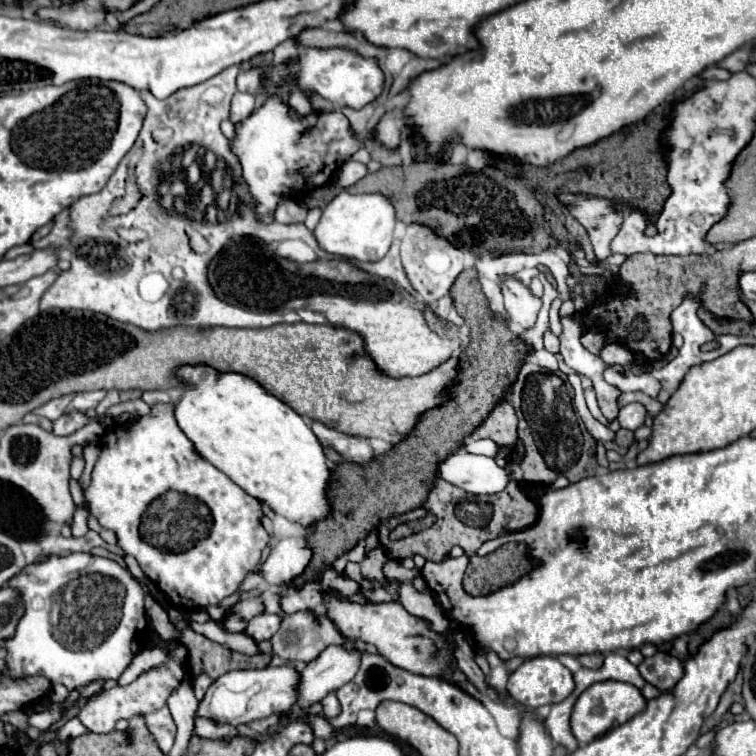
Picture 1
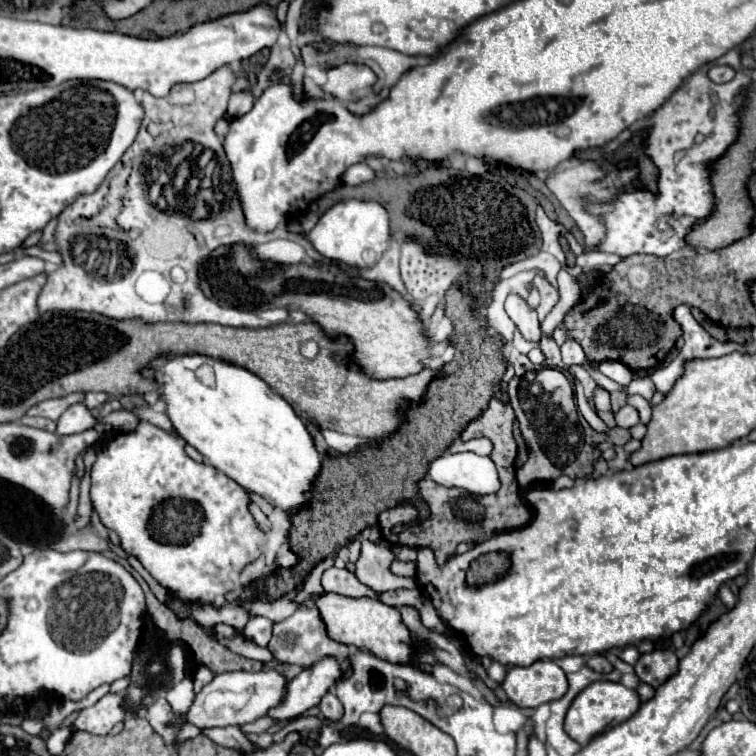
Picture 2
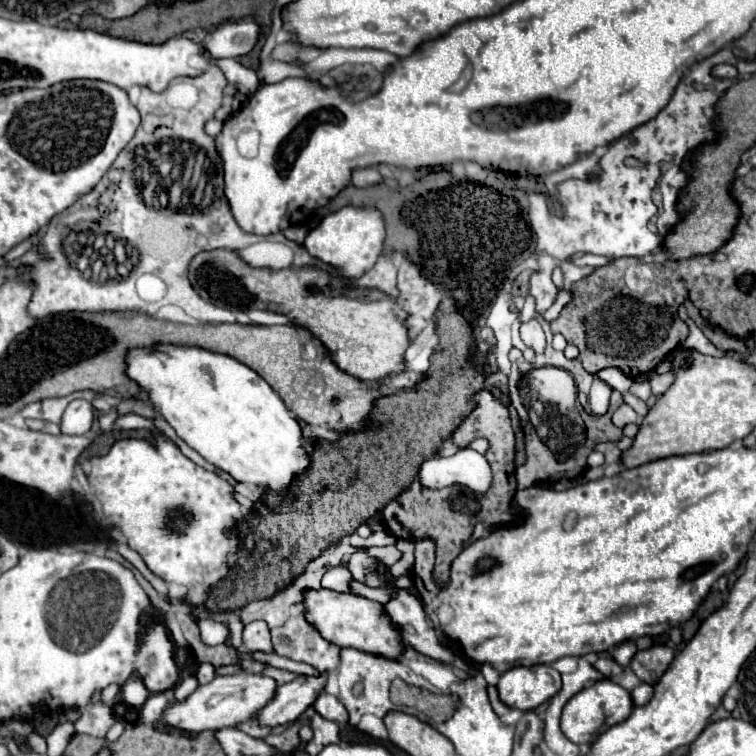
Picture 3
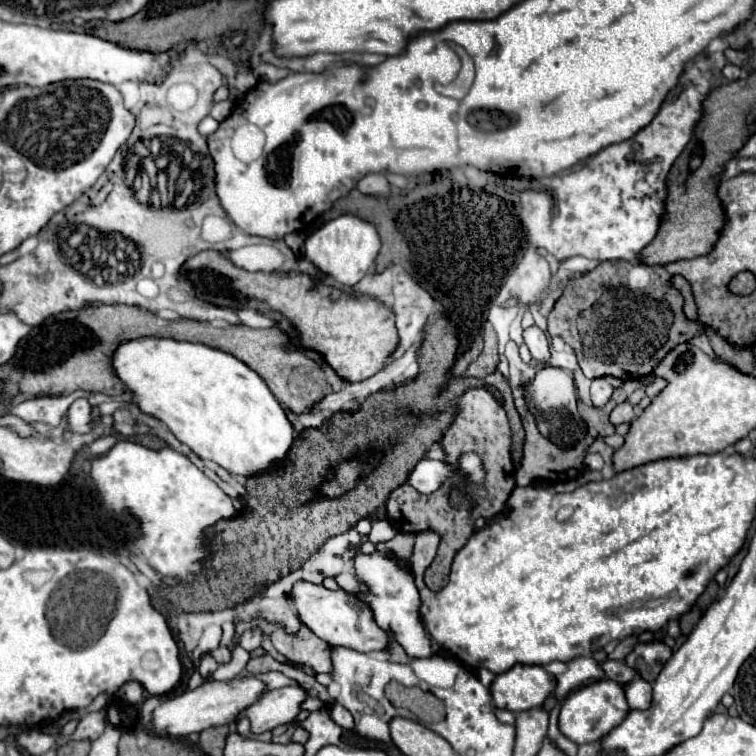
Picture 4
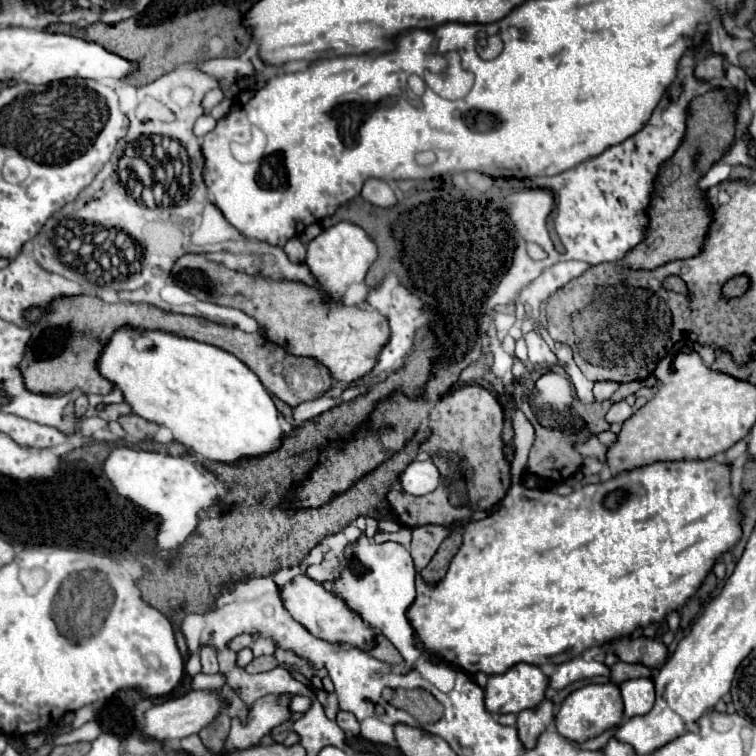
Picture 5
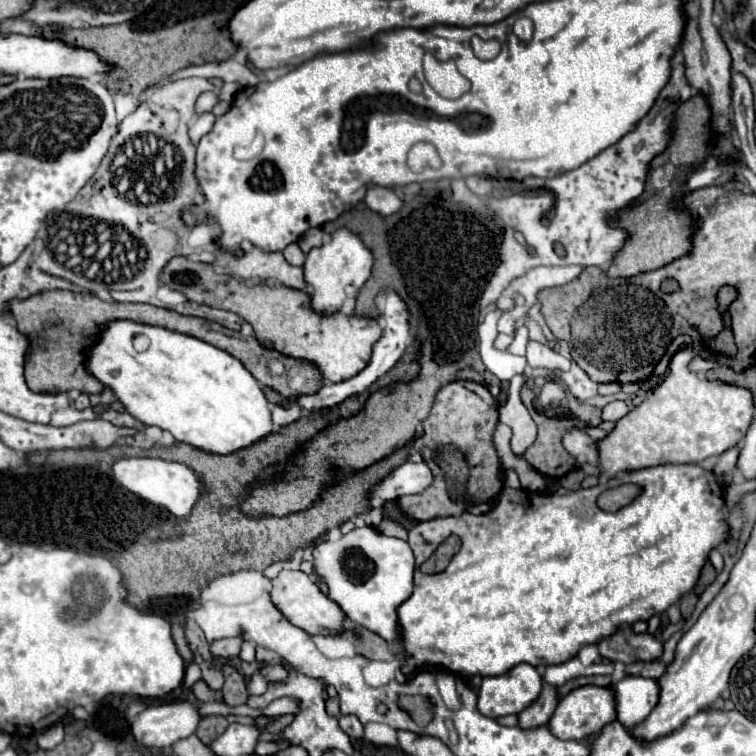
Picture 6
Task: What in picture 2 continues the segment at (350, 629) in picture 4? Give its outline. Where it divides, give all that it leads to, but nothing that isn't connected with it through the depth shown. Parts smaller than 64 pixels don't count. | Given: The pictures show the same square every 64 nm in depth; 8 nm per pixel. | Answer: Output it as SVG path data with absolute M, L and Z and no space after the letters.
M324 594L318 596L316 606L326 622L328 636L336 642L354 644L358 648L366 648L372 654L376 654L382 660L388 660L392 664L414 664L414 642L412 634L402 622L400 610L394 606L386 606L380 600L370 598L348 598L340 594Z

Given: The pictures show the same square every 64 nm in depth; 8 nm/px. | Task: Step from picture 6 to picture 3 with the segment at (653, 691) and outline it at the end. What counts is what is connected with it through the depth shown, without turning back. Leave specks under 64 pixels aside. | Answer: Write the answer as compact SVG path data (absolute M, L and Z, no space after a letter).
M640 684L632 690L632 698L634 698L634 704L636 706L644 706L650 698L652 698L652 686L650 684Z

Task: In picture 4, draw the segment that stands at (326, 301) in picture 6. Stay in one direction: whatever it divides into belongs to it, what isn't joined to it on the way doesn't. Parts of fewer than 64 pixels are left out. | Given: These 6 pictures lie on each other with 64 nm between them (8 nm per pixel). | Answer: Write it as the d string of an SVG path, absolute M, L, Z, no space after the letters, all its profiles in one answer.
M342 214L338 218L324 222L304 242L304 254L322 272L326 272L328 276L332 276L334 280L338 280L340 284L344 284L348 288L352 288L358 280L364 278L364 274L374 264L378 252L380 252L380 234L378 234L376 226L354 214Z

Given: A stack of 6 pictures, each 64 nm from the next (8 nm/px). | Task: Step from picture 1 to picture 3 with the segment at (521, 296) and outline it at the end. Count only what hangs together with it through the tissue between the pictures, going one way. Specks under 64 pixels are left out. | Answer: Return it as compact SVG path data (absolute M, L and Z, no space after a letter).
M532 318L530 322L522 322L520 324L520 336L524 340L526 346L530 346L536 354L542 354L546 348L546 338L544 338L544 330L538 324L536 318Z

